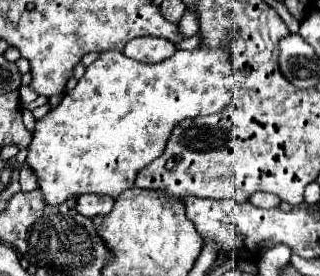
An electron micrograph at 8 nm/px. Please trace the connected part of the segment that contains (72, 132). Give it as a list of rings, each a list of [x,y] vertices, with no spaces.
[[[232,31],[220,47],[200,45],[192,51],[180,49],[172,59],[154,65],[134,61],[122,51],[100,53],[98,59],[86,67],[86,73],[82,75],[82,79],[78,79],[76,87],[64,95],[60,105],[48,111],[42,121],[36,121],[26,163],[34,169],[38,187],[46,203],[60,205],[68,197],[82,193],[110,195],[116,199],[120,191],[134,187],[136,173],[164,151],[172,129],[180,121],[224,111],[226,105],[232,101],[236,75],[230,63],[232,39],[236,39],[236,31]]]

